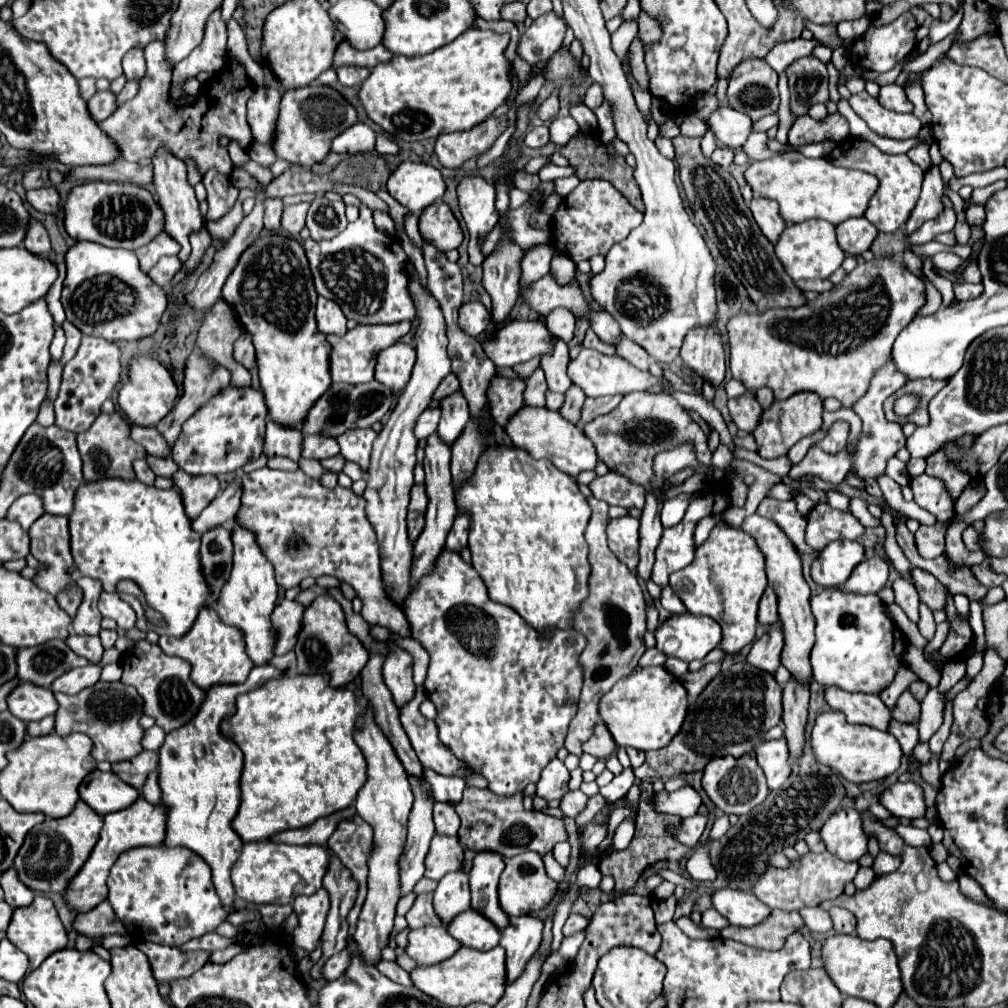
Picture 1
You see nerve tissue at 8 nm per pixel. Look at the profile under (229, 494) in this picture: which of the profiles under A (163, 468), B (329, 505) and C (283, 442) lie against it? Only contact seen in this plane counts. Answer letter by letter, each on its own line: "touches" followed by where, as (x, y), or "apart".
A: apart
B: touches (240, 501)
C: apart

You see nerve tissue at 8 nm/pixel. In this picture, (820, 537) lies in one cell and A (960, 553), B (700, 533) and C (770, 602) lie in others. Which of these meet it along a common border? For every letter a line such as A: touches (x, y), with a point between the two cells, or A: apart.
A: apart
B: apart
C: apart

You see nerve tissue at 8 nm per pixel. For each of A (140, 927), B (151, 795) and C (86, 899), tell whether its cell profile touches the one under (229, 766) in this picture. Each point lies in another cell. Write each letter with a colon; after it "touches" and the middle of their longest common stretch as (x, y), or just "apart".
A: touches (208, 868)
B: touches (159, 784)
C: touches (167, 819)

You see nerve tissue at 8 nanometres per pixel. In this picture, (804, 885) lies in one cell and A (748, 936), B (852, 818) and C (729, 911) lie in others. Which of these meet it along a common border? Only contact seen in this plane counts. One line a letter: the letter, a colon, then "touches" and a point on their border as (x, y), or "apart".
A: touches (784, 909)
B: touches (839, 857)
C: touches (760, 899)

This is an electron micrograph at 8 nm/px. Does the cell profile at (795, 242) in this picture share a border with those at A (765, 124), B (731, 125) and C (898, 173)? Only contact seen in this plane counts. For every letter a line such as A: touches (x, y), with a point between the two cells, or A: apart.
A: apart
B: apart
C: apart

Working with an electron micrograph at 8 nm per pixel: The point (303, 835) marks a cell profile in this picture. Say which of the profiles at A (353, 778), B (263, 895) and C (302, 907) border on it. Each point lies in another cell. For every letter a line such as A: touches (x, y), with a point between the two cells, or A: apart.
A: touches (313, 822)
B: touches (298, 844)
C: apart

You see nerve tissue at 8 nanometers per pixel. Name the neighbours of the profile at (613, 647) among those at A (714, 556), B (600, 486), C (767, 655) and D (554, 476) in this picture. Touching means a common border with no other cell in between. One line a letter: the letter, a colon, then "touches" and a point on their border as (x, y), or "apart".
A: apart
B: touches (600, 500)
C: apart
D: touches (588, 560)

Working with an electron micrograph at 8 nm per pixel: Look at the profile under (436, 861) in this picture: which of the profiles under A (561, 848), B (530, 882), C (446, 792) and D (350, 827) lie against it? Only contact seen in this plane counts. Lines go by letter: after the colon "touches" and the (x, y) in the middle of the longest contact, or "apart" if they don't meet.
A: apart
B: apart
C: apart
D: apart

